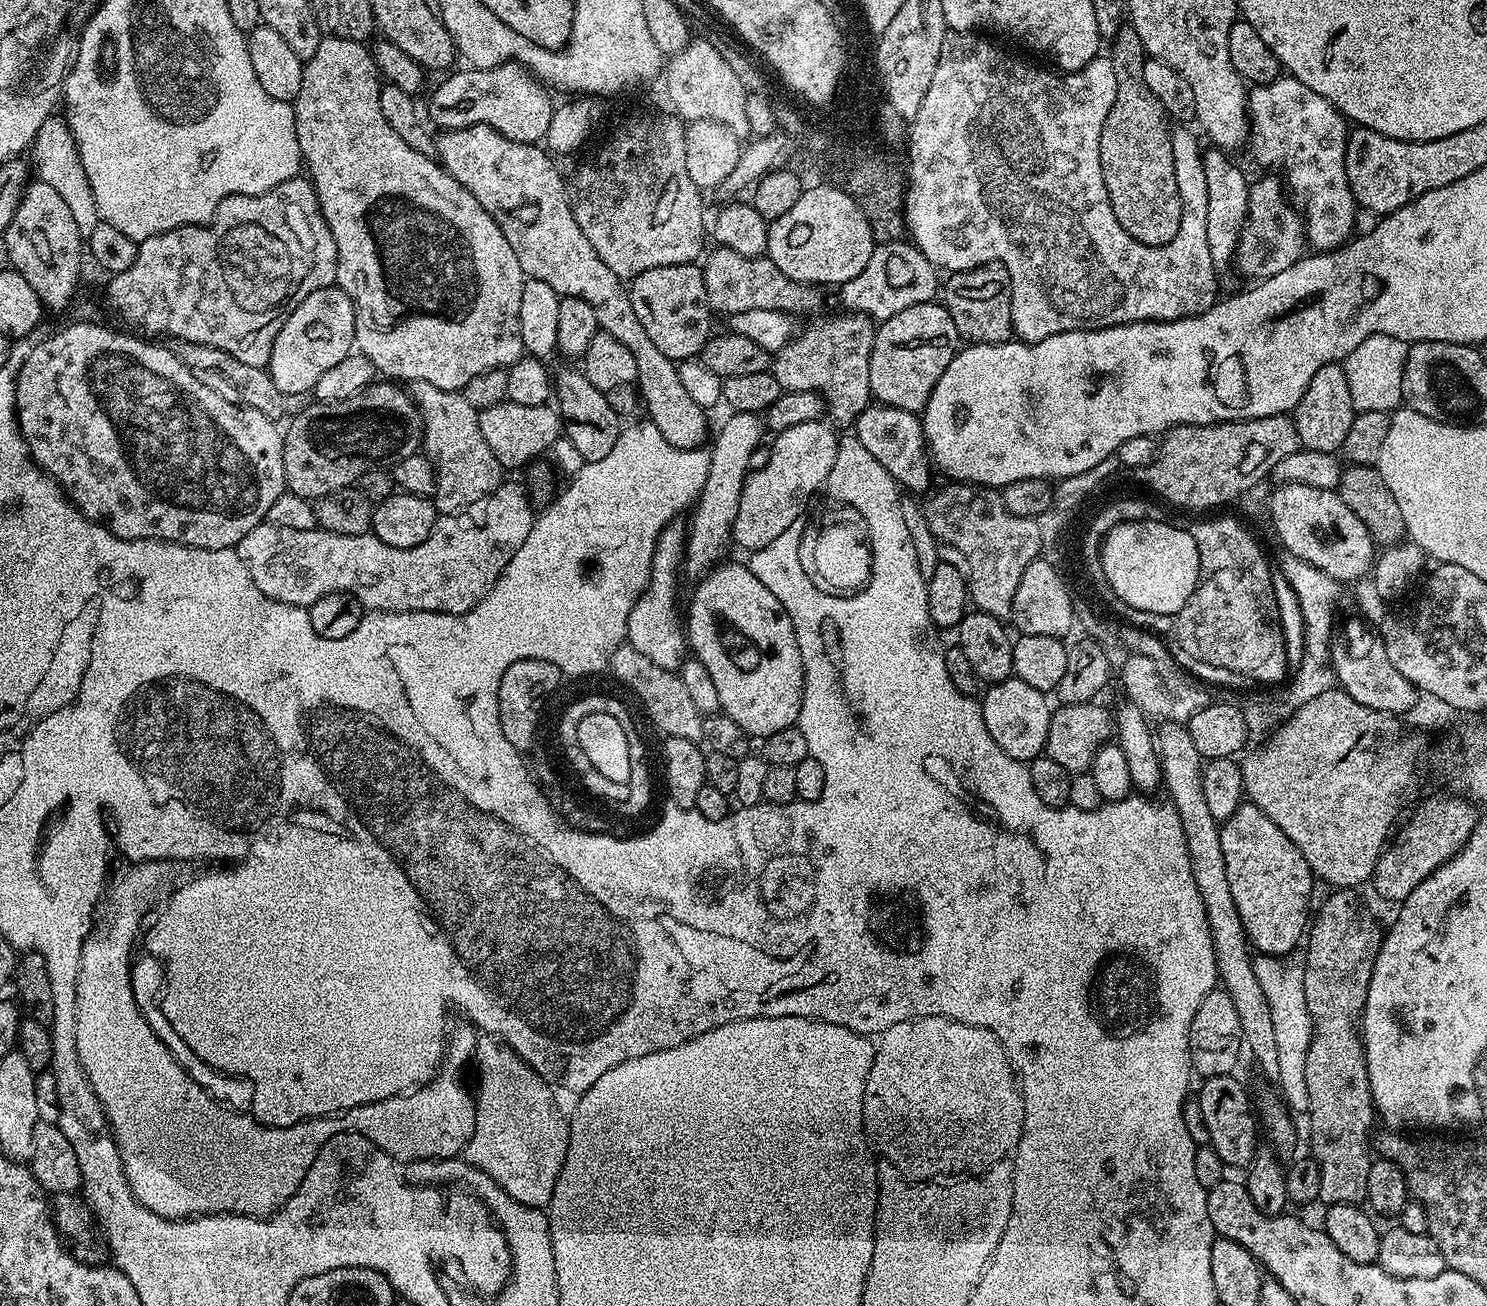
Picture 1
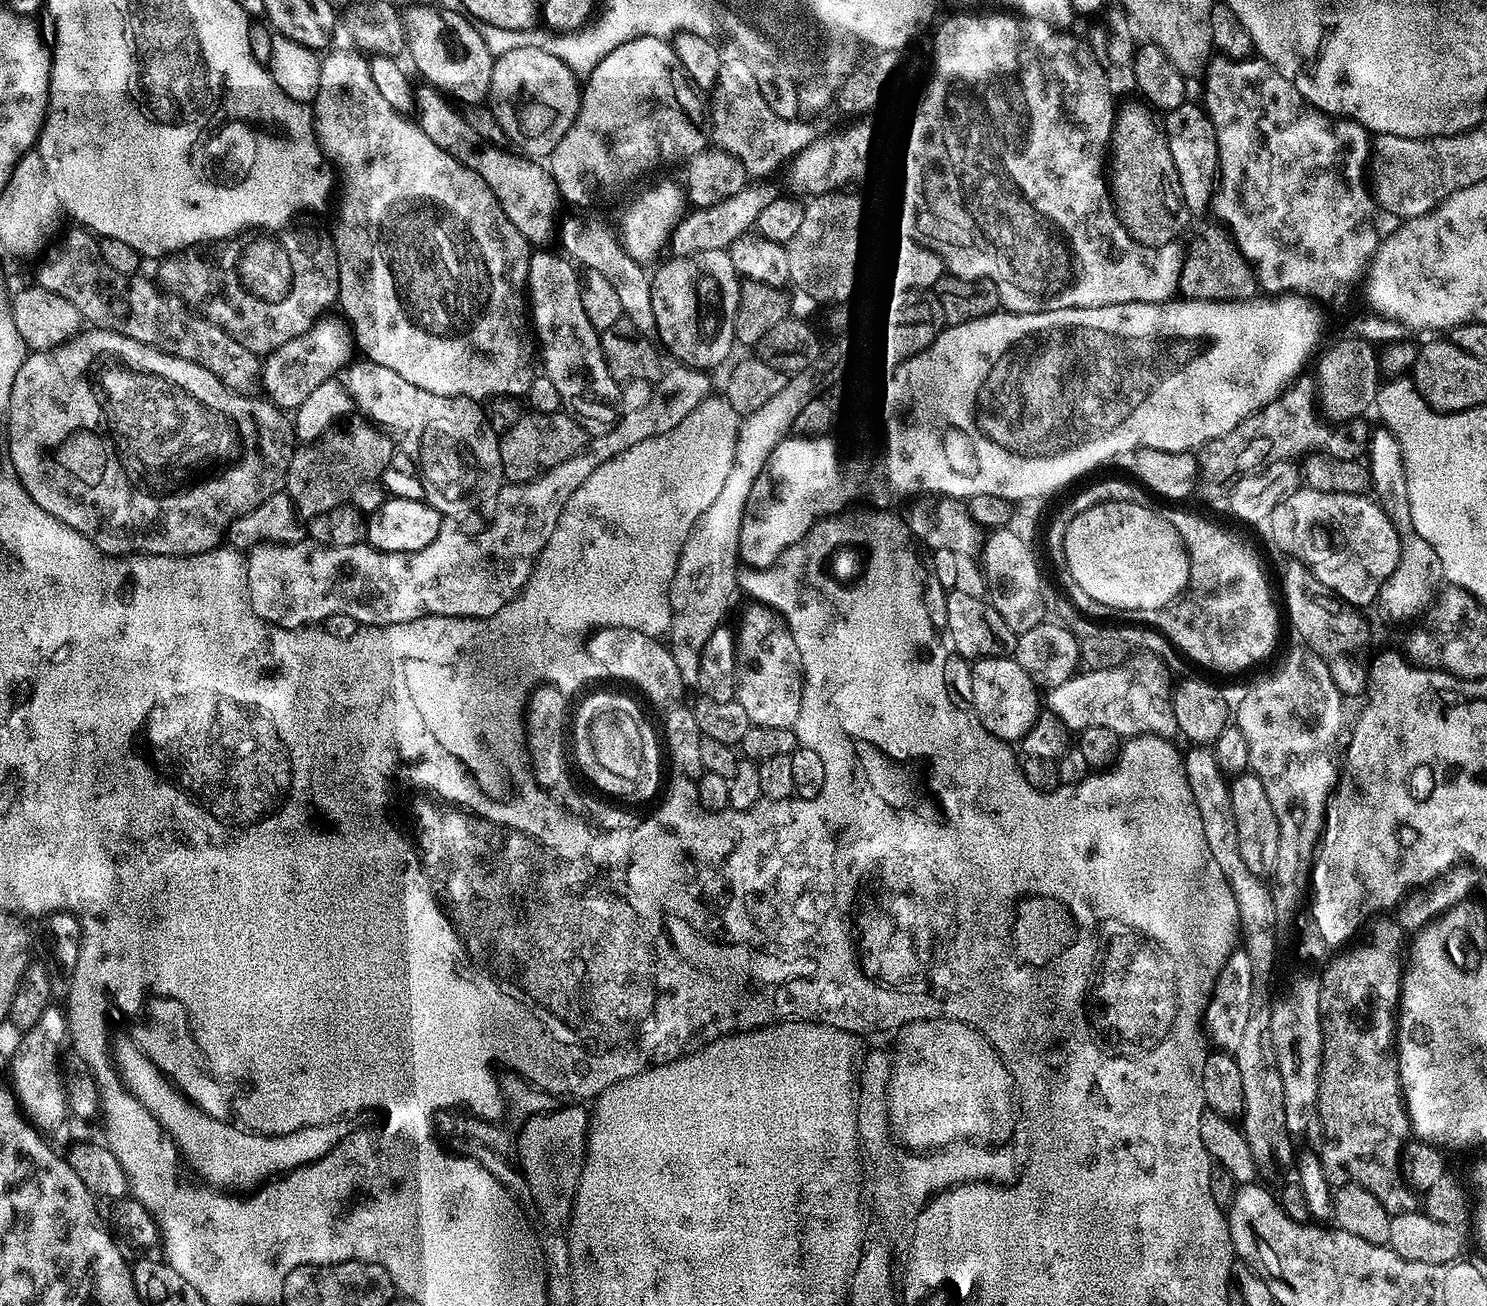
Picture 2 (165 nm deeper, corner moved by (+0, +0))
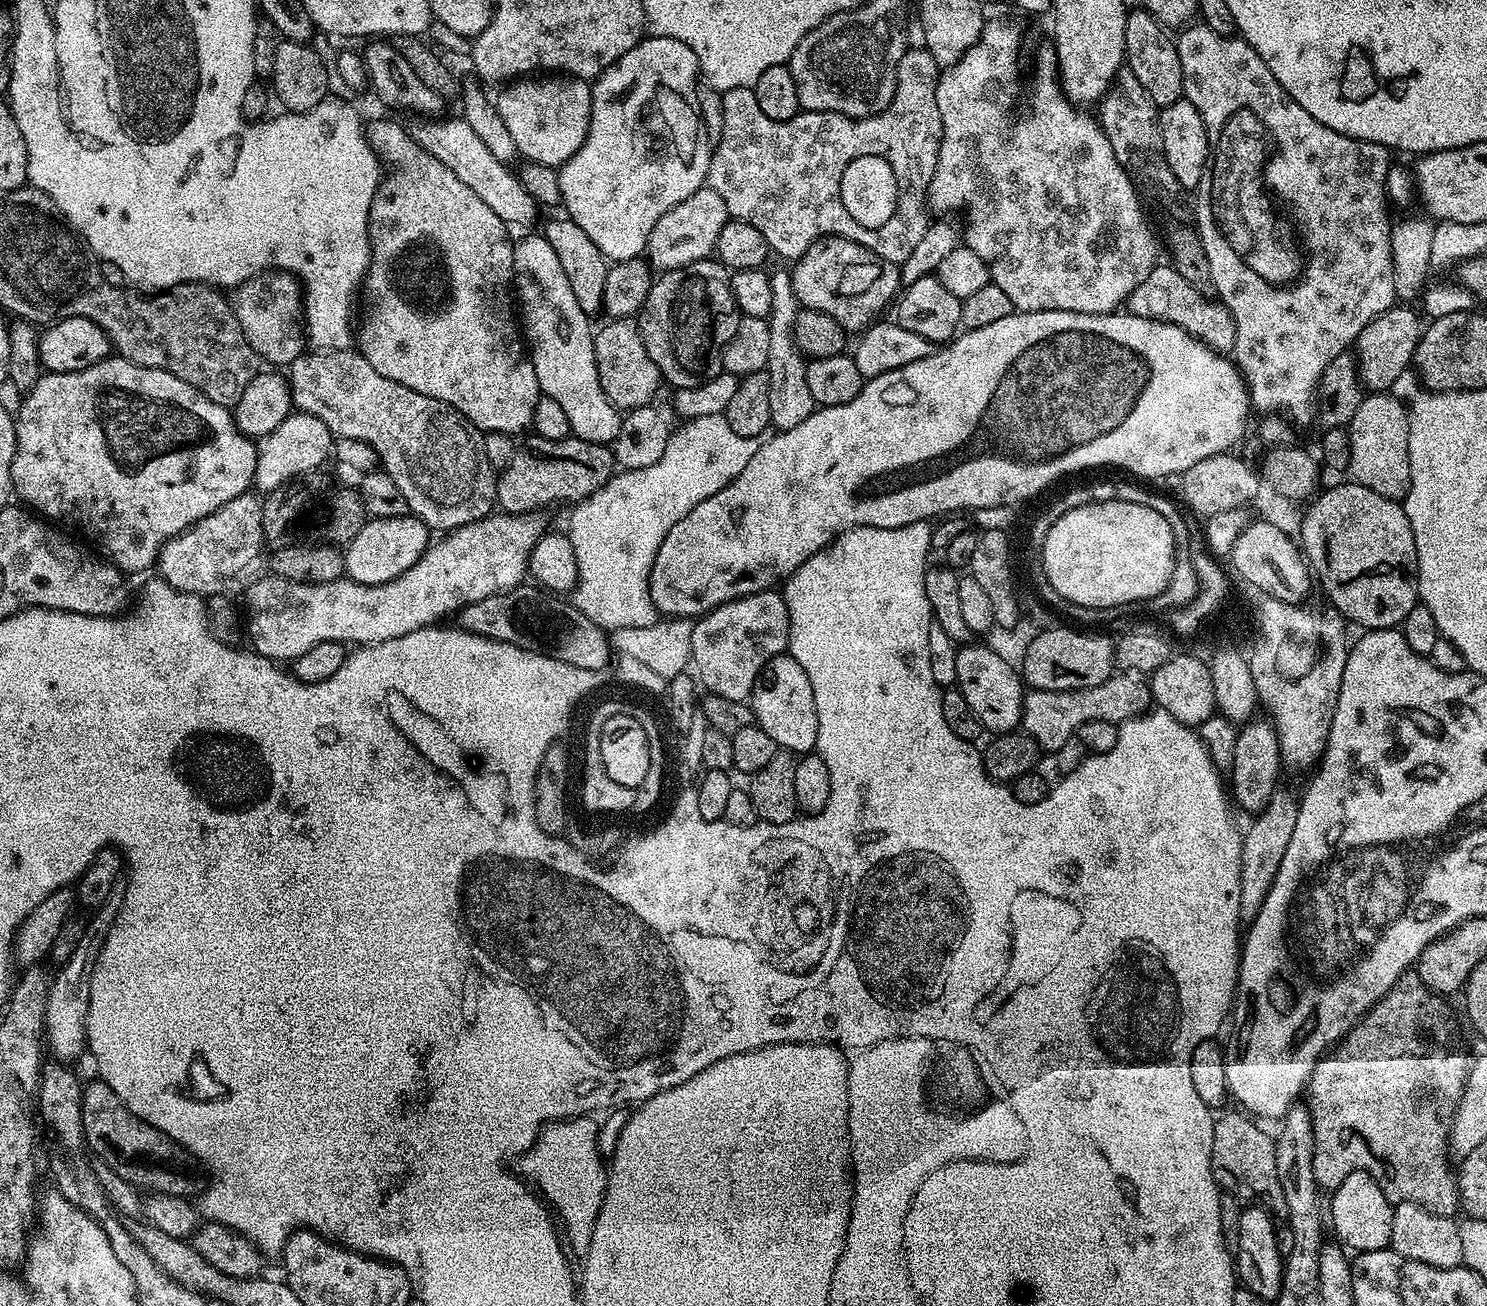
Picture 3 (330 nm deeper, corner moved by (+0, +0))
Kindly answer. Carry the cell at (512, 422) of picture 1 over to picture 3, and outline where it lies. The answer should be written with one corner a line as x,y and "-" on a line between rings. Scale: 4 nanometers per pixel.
533,435
532,440
517,447
510,466
499,469
496,476
496,504
505,513
540,512
551,504
575,506
594,495
614,475
613,449
585,440
547,440

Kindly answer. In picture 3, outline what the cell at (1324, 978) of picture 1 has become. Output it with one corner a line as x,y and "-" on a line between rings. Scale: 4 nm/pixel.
1409,970
1401,976
1400,980
1393,988
1386,993
1372,1009
1360,1020
1360,1023
1353,1027
1352,1031
1345,1035
1339,1044
1331,1049
1329,1055
1323,1057
1317,1064
1312,1081
1308,1083
1306,1089
1306,1103
1312,1110
1312,1129
1314,1130
1314,1178
1316,1183
1324,1190
1335,1190
1346,1178
1346,1174
1355,1172
1365,1172
1378,1182
1382,1194
1393,1206
1397,1204
1417,1204
1428,1212
1433,1212
1439,1216
1455,1217
1461,1211
1460,1185
1457,1173
1450,1163
1450,1153
1448,1150
1448,1135
1452,1129
1452,1119
1456,1113
1456,1108
1460,1105
1460,1099
1464,1094
1464,1087
1468,1082
1468,1071
1470,1069
1470,1059
1464,1052
1452,1048
1452,1035
1456,1028
1452,1025
1452,1012
1443,1004
1441,997
1428,989
1422,982
1422,978
1415,970

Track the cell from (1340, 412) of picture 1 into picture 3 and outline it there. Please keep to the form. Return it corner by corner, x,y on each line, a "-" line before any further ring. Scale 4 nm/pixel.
1393,306
1374,317
1358,334
1354,345
1354,352
1358,357
1358,375
1361,385
1369,393
1388,392
1392,383
1402,373
1409,371
1422,331
1421,313
1417,312
1412,306

